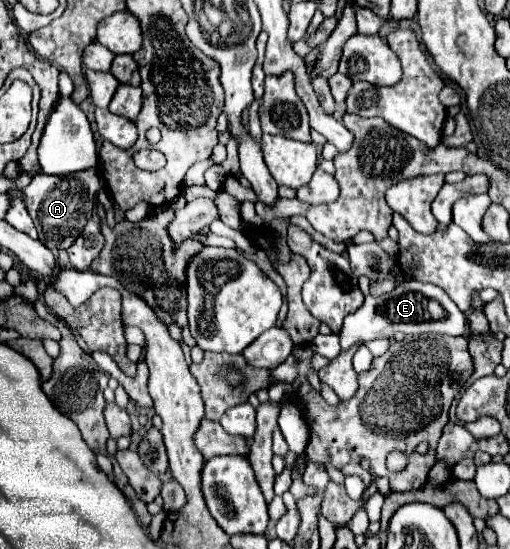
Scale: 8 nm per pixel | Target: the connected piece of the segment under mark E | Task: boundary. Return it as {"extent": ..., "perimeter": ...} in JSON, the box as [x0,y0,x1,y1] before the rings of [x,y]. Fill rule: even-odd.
{"extent":[340,280,466,350],"perimeter":[[[404,280],[400,282],[392,292],[384,296],[366,296],[364,306],[348,314],[340,332],[340,346],[342,350],[348,350],[356,342],[370,342],[376,338],[392,338],[398,332],[402,334],[440,334],[440,336],[466,336],[466,316],[458,306],[450,300],[450,296],[434,286],[434,284],[424,284],[418,280]],[[438,300],[446,312],[444,320],[434,320],[432,314],[428,312],[428,302]]]}

